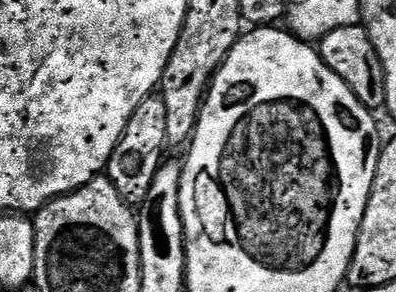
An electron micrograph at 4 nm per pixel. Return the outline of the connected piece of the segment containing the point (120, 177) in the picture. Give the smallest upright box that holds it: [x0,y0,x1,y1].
[106,93,167,205]

